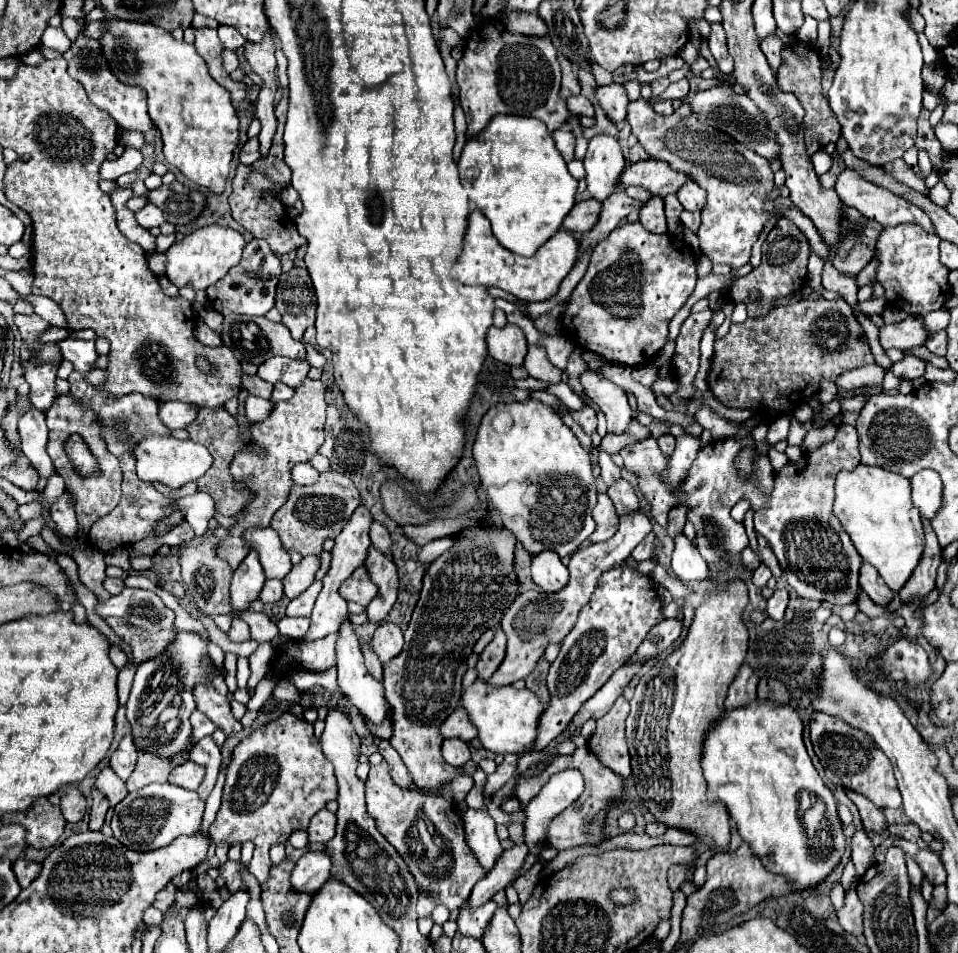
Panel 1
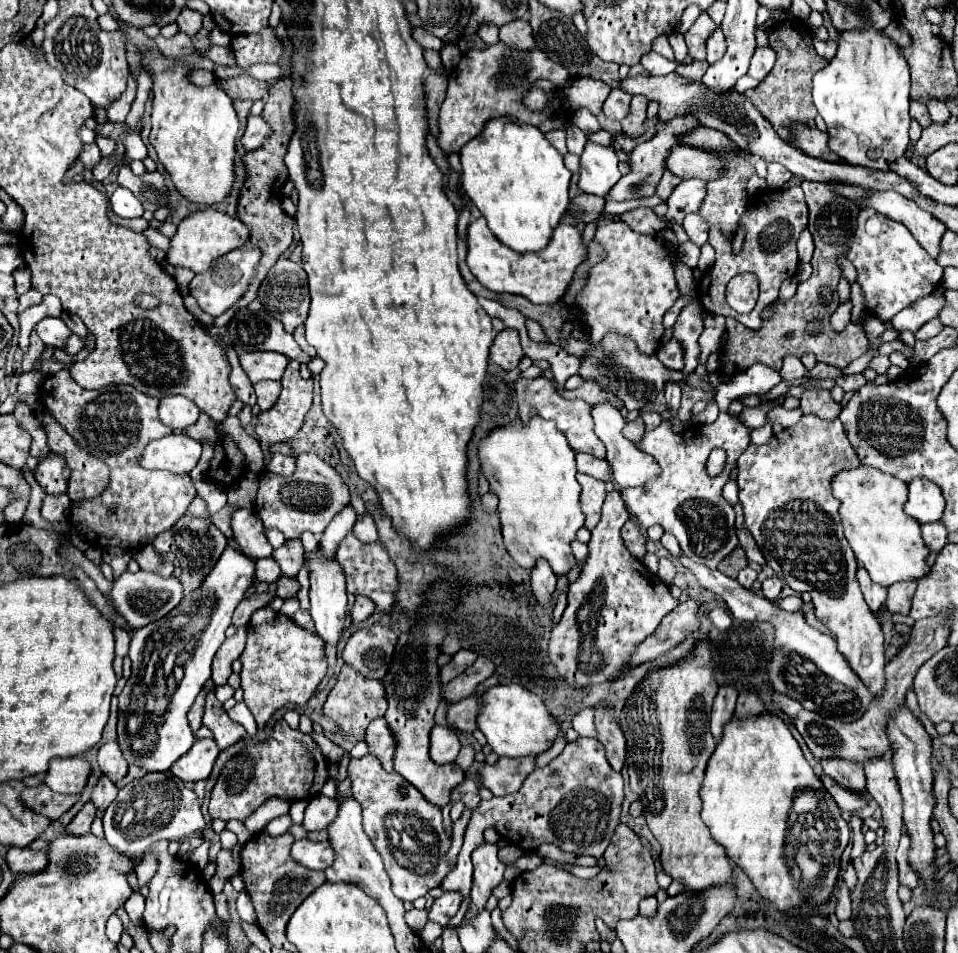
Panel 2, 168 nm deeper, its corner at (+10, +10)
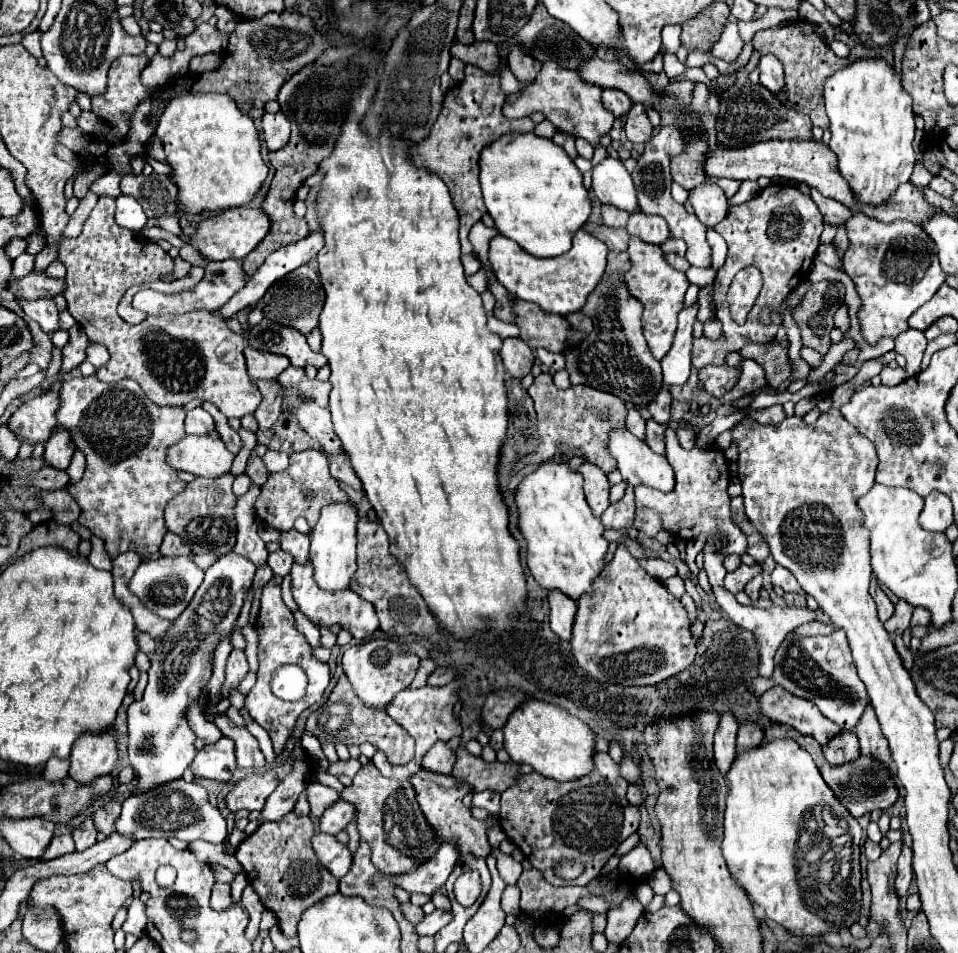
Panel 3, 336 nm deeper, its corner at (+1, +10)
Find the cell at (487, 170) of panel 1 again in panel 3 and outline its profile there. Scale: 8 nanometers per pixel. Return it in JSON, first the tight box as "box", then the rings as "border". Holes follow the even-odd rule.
{"box":[479,133,591,257],"border":[[[507,133],[507,137],[499,137],[481,151],[479,167],[485,207],[501,235],[513,239],[535,257],[557,257],[569,251],[575,231],[585,225],[591,213],[591,199],[583,187],[583,175],[559,145],[535,133]]]}

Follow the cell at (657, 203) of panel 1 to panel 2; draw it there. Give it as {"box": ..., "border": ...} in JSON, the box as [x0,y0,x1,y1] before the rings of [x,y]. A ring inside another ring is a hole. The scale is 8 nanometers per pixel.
{"box":[620,207,666,235],"border":[[[638,207],[628,213],[622,213],[620,221],[624,221],[636,233],[644,233],[644,235],[656,235],[658,231],[662,231],[666,227],[666,219],[660,219],[648,207]]]}

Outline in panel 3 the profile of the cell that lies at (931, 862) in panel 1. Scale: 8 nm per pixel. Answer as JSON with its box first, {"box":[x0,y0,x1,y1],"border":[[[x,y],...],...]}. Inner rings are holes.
{"box":[895,847,913,897],"border":[[[903,847],[901,851],[901,857],[899,857],[899,875],[897,875],[897,881],[895,881],[895,887],[897,887],[897,895],[899,897],[905,897],[907,895],[907,889],[913,881],[913,869],[911,869],[911,847]]]}

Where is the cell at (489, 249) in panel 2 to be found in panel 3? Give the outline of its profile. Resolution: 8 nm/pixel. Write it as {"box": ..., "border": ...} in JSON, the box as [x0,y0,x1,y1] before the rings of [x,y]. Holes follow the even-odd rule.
{"box":[489,229,607,315],"border":[[[579,229],[575,233],[573,247],[567,253],[551,259],[537,259],[529,255],[505,235],[495,235],[489,243],[489,263],[497,281],[517,299],[533,301],[541,305],[543,311],[557,315],[579,311],[585,305],[587,295],[597,287],[605,271],[607,253],[607,245],[599,241],[595,235],[587,233],[585,229]]]}

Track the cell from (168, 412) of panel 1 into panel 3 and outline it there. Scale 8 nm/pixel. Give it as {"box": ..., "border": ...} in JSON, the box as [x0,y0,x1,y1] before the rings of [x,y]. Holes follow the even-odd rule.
{"box":[185,407,215,435],"border":[[[195,407],[195,409],[187,411],[185,431],[189,435],[205,435],[205,433],[209,433],[213,429],[215,429],[215,421],[213,421],[213,417],[205,409]]]}

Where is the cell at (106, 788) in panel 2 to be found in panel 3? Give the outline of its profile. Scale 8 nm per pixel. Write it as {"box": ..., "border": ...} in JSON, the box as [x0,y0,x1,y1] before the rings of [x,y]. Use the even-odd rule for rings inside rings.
{"box":[91,799,121,833],"border":[[[113,799],[111,803],[103,803],[91,817],[101,833],[113,833],[115,819],[119,817],[119,813],[121,813],[121,801]]]}

